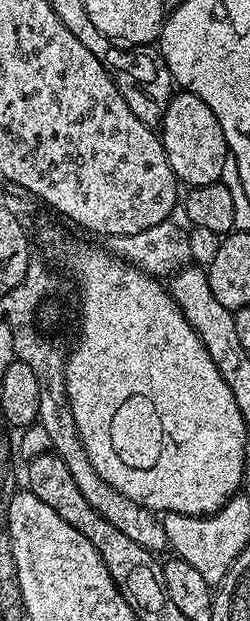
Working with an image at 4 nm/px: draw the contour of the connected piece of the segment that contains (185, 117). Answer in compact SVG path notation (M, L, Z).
M188 93L174 94L159 124L159 134L167 161L171 161L171 169L182 184L198 187L221 182L223 163L230 155L229 146L223 137L223 129L219 129L215 113L211 113L199 97Z

